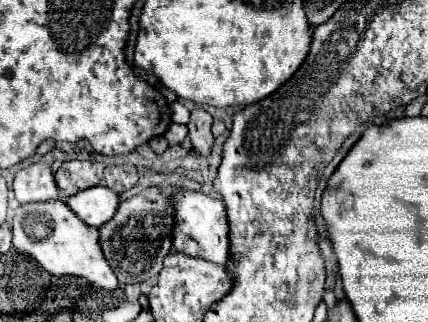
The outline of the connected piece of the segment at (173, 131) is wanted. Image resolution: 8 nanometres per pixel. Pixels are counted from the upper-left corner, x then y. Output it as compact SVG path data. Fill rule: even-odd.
M171 123L171 125L169 125L169 129L165 131L165 135L163 135L163 137L169 141L169 145L177 145L177 143L181 143L181 141L187 137L187 127L185 127L185 125Z

